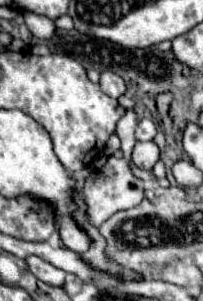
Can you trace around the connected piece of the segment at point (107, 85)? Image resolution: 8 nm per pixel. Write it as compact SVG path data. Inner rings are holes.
M104 72L104 74L100 76L100 86L102 86L102 90L104 90L108 96L112 96L112 98L118 98L118 96L122 96L122 94L126 92L124 80L122 80L120 76L116 76L114 72Z

